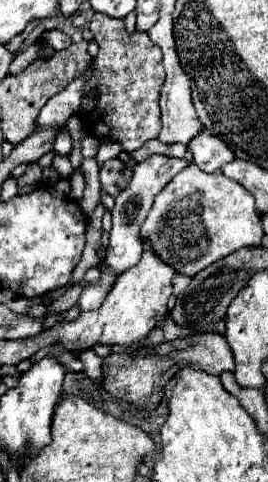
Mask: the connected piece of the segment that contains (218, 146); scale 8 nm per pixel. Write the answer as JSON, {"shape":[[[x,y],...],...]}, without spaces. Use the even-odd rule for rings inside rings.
{"shape":[[[209,131],[195,135],[191,139],[189,147],[191,147],[193,161],[197,163],[197,167],[207,173],[221,169],[225,163],[235,159],[231,149],[223,141],[219,141],[217,137],[213,137]]]}

